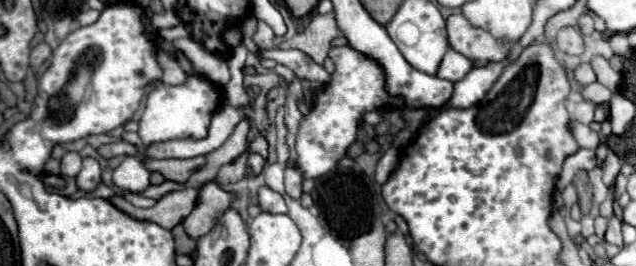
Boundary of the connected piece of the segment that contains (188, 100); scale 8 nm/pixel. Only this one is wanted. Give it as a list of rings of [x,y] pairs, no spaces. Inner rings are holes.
[[[193,75],[187,79],[185,85],[171,87],[153,83],[151,93],[147,95],[147,105],[139,121],[139,137],[145,145],[157,143],[157,141],[167,141],[167,139],[181,139],[181,137],[193,137],[193,139],[203,139],[207,135],[207,125],[211,121],[211,113],[219,107],[221,101],[221,91],[213,91],[215,85],[199,75]]]

